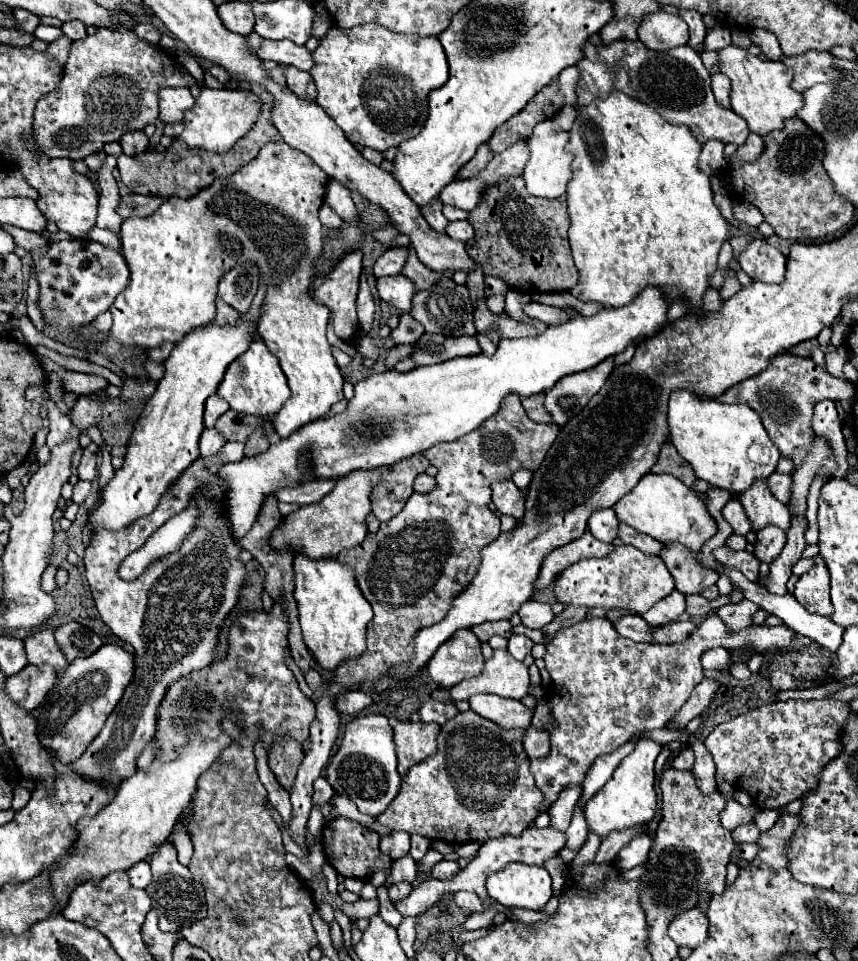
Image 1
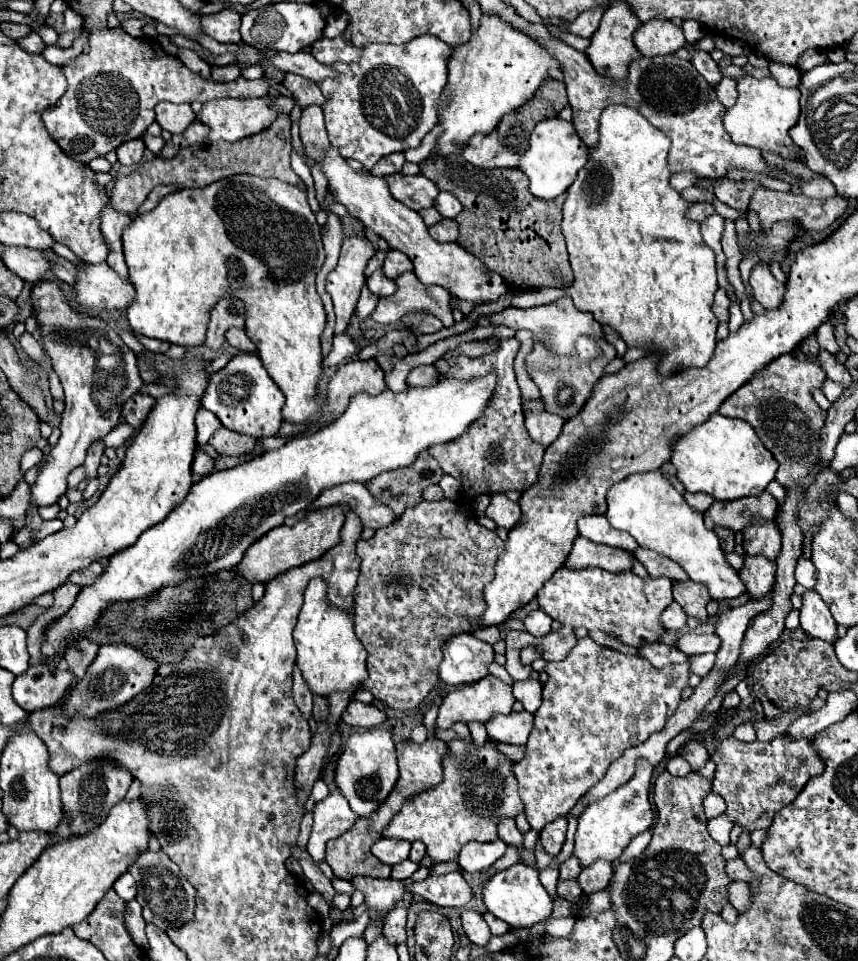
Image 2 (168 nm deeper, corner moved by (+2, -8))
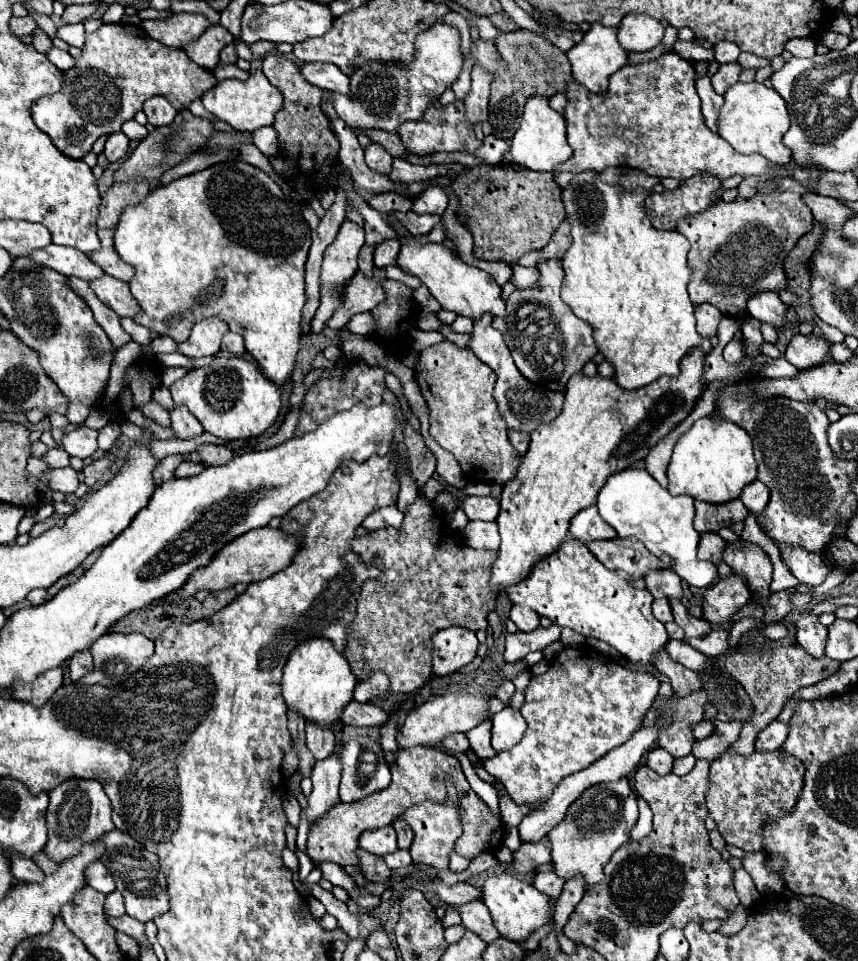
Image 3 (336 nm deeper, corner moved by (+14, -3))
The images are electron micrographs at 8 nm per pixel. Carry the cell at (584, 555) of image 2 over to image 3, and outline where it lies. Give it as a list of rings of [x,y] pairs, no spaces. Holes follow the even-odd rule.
[[[632,537],[592,541],[586,547],[604,567],[608,567],[610,571],[618,571],[622,577],[626,577],[626,581],[640,579],[656,567],[672,567],[672,559],[668,555],[652,555],[638,539]]]

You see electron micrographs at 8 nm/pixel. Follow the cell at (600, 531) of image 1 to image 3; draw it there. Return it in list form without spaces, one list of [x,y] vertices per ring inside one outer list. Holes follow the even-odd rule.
[[[586,507],[582,509],[570,523],[570,535],[580,539],[582,543],[590,543],[590,541],[600,541],[600,539],[614,539],[616,531],[604,521],[600,519],[598,507]]]

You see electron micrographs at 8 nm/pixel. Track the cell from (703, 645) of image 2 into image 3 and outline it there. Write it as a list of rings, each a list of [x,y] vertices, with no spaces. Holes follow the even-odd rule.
[[[714,629],[704,639],[686,639],[686,641],[708,657],[718,657],[718,655],[728,653],[732,649],[728,643],[728,631],[724,631],[724,629]]]

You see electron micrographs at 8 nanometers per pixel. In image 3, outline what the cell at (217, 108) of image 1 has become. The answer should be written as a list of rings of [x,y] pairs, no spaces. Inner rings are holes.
[[[250,71],[250,77],[246,81],[220,81],[216,89],[210,89],[202,95],[202,103],[208,113],[218,117],[220,121],[226,121],[236,131],[256,131],[264,125],[274,123],[274,115],[282,109],[282,93],[266,79],[262,71]]]

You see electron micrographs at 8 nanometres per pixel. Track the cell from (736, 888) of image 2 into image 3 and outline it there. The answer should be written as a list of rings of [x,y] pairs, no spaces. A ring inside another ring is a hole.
[[[738,905],[738,909],[726,921],[722,921],[718,933],[722,933],[722,935],[734,935],[734,933],[738,933],[746,925],[748,917],[750,917],[748,909],[742,907],[742,905]]]

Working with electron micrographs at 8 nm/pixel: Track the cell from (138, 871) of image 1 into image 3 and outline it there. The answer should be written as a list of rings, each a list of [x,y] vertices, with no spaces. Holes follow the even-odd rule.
[[[100,861],[90,863],[90,865],[84,869],[84,875],[86,875],[88,885],[90,885],[92,889],[96,889],[96,891],[104,893],[104,895],[116,889],[116,885],[114,885],[114,881],[112,881],[112,877],[110,877],[108,869],[106,869]]]

